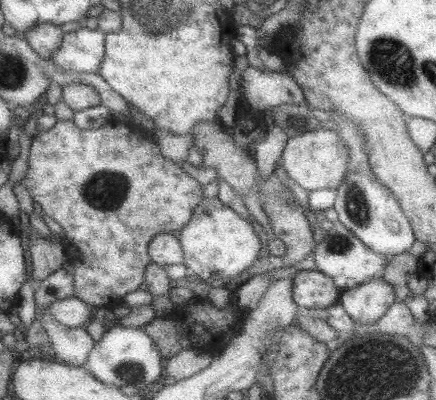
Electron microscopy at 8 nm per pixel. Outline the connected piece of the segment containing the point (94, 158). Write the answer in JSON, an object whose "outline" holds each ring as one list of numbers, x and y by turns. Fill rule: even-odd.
{"outline":[[114,115,109,117,109,121,105,125,97,129,81,129,75,125,73,120,57,120,51,129,37,133,33,137,30,147,28,174,26,175,25,183,38,208,59,223,65,233,66,241,69,241,67,255,69,255,70,263,75,268,73,273,75,296,82,299,89,307,95,306,97,308,110,308,111,301,119,301,127,293,139,289,139,285,145,282,145,267,152,262,149,257,150,241,159,233,182,230,185,224,189,223,195,208,202,200,204,188,199,181,189,176,181,165,177,165,175,162,163,157,159,146,143,137,141,131,137,131,134,128,132,131,127,122]]}

